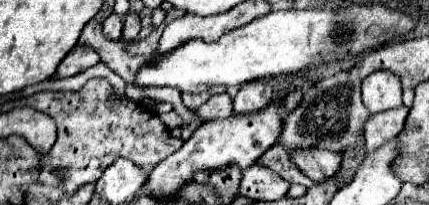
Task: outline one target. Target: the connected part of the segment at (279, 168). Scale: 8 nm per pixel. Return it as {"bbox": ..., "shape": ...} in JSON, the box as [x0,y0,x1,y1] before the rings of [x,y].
{"bbox":[257,142,315,188],"shape":[[[279,142],[279,144],[275,144],[275,146],[271,146],[259,160],[257,160],[259,164],[263,164],[263,166],[267,166],[267,168],[271,168],[271,170],[275,170],[283,180],[287,180],[289,184],[301,184],[301,186],[305,186],[305,188],[311,188],[315,182],[313,180],[309,180],[309,176],[305,176],[293,162],[291,162],[291,158],[289,158],[289,154],[287,154],[287,148]]]}

